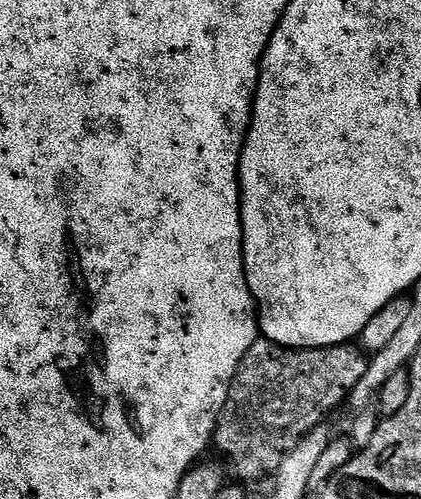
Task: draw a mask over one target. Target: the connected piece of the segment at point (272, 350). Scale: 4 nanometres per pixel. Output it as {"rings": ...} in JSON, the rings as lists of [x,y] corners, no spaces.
{"rings":[[[257,339],[254,343],[254,347],[250,347],[250,351],[246,351],[246,359],[242,359],[242,363],[234,375],[232,386],[230,387],[230,395],[226,399],[226,407],[222,411],[222,415],[216,424],[214,449],[217,449],[217,451],[228,460],[228,465],[226,464],[227,472],[231,474],[231,476],[233,473],[233,475],[237,477],[233,478],[240,483],[245,483],[244,481],[264,481],[267,477],[269,480],[269,478],[276,474],[278,467],[282,467],[282,461],[290,455],[290,451],[294,451],[294,447],[298,447],[298,443],[302,443],[302,439],[305,435],[310,431],[321,428],[321,426],[325,424],[324,417],[330,416],[343,401],[345,404],[345,402],[349,400],[352,389],[358,387],[362,375],[366,375],[368,362],[369,358],[352,343],[335,345],[332,349],[291,349],[290,347],[282,347],[273,341]]]}

